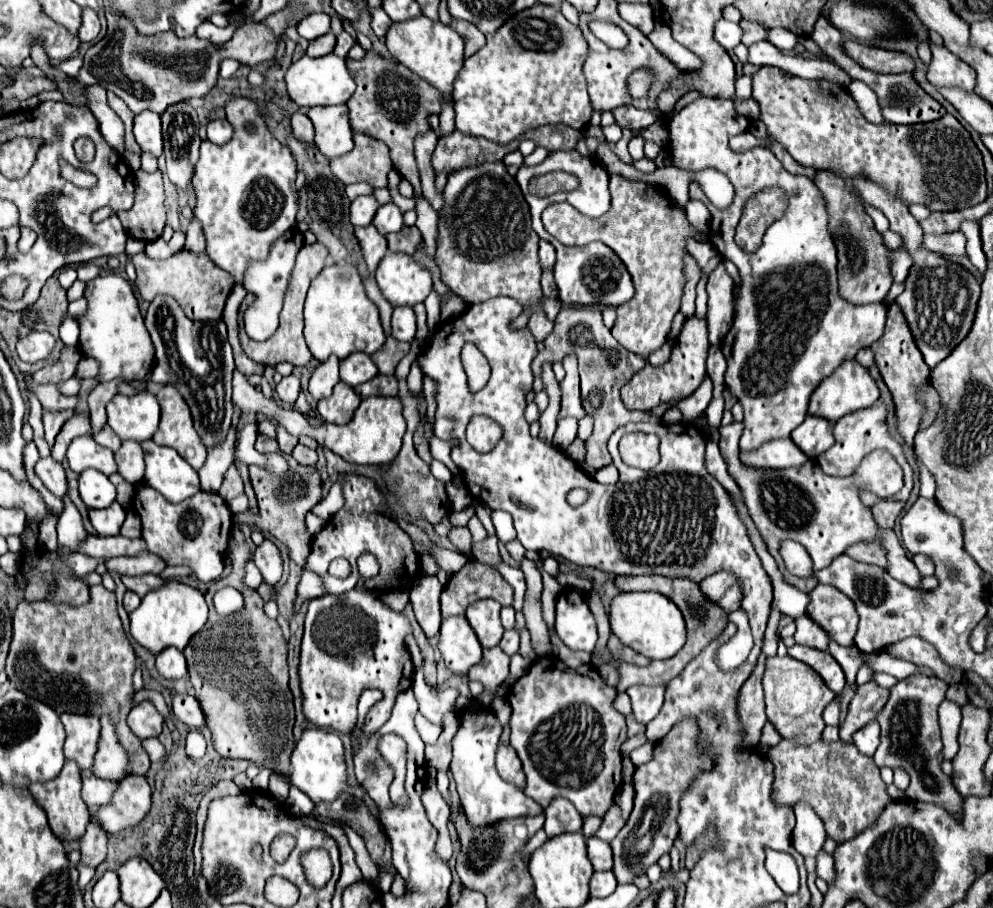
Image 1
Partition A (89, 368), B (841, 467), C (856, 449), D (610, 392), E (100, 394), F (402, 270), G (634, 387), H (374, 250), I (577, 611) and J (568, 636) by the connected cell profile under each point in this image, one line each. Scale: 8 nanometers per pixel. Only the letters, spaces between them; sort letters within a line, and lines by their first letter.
A
B C
D
E
F
G
H
I J

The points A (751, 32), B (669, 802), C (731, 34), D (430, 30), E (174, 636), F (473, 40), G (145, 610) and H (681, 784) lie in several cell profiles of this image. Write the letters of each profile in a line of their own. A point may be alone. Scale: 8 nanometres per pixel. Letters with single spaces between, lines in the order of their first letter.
A
B H
C
D
E G
F

